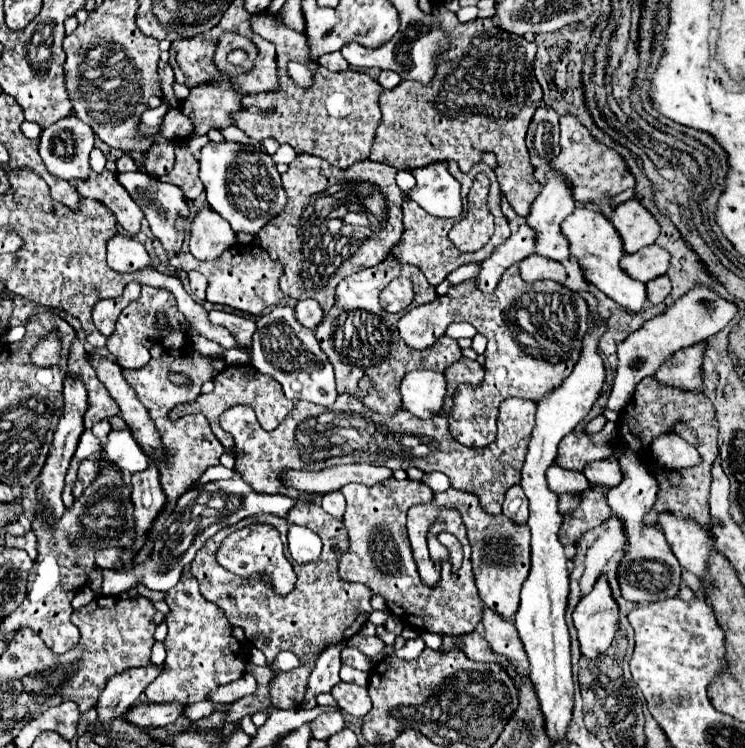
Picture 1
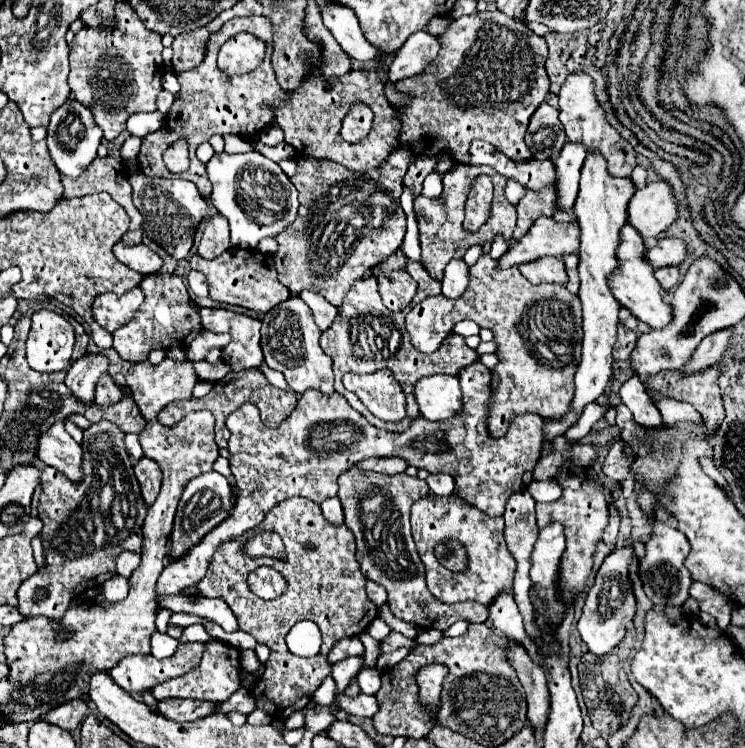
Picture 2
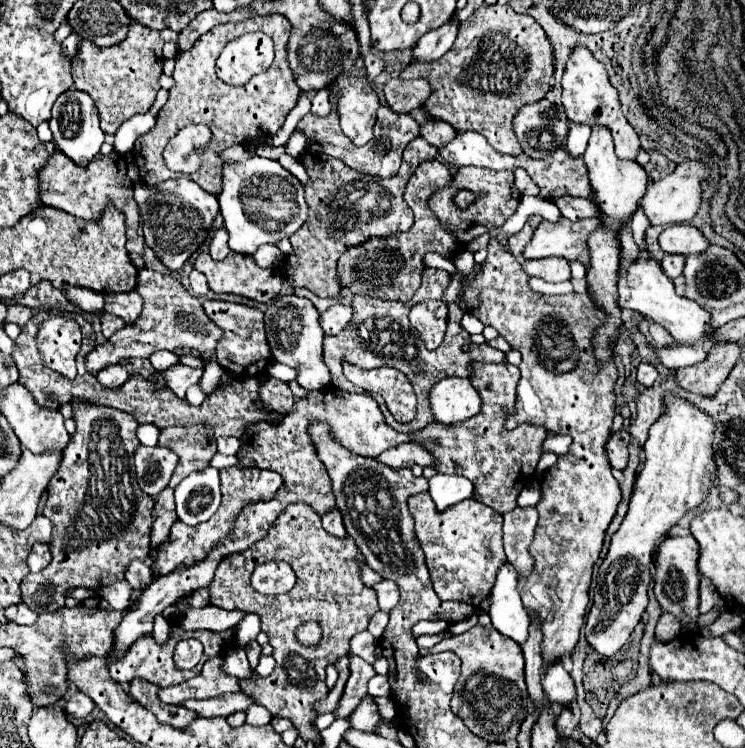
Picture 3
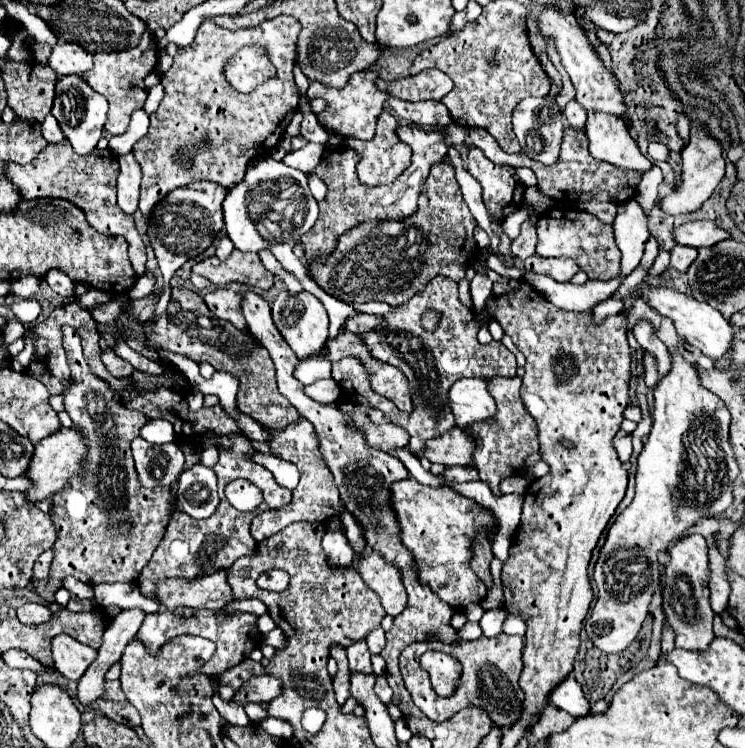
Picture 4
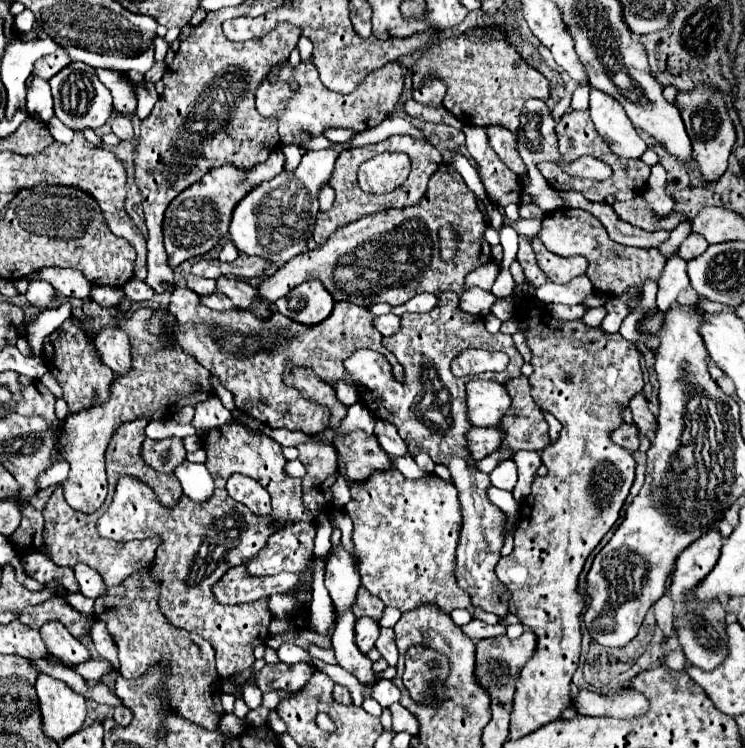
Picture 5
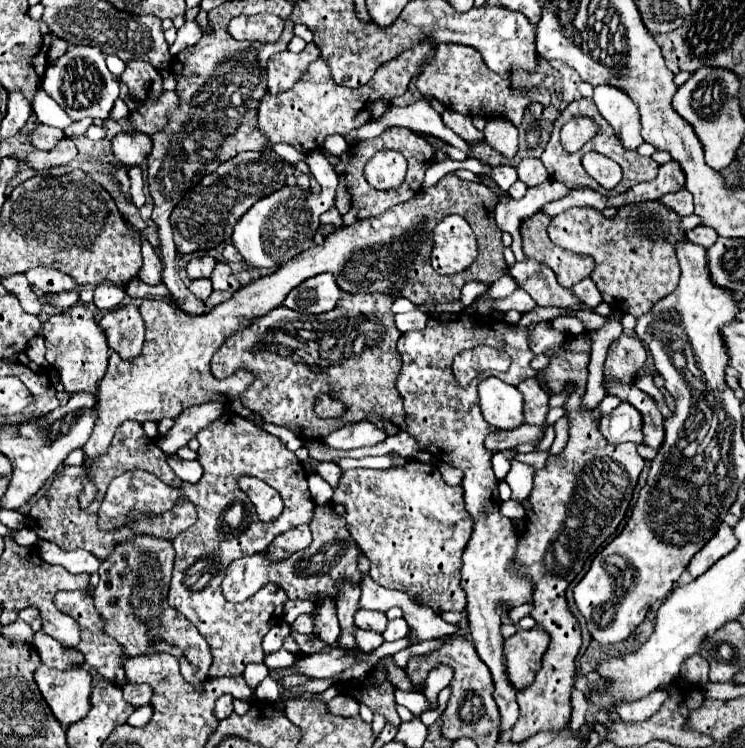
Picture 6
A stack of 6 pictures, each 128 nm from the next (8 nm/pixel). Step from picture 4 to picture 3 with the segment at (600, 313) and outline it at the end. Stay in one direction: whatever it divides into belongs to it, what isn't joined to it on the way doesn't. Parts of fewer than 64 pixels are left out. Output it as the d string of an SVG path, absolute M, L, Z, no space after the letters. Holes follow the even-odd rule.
M636 210L636 214L632 216L632 222L630 222L630 232L634 236L634 242L642 250L642 256L636 258L634 264L630 264L626 268L626 274L622 274L618 280L620 308L630 308L630 310L640 312L644 318L660 324L668 334L672 334L674 340L678 340L682 344L694 344L702 336L706 336L710 340L710 336L712 336L712 330L708 330L710 314L704 308L700 308L696 302L676 294L672 280L662 272L660 264L654 258L650 258L648 246L644 242L644 234L646 234L648 226L650 224L648 224L648 218L644 216L644 212Z

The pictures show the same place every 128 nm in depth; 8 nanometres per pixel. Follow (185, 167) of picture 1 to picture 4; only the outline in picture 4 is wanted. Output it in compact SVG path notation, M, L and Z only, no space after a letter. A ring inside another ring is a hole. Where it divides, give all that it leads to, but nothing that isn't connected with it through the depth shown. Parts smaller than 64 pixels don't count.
M276 16L272 20L264 20L264 24L258 24L256 28L244 28L244 30L224 30L216 26L214 22L204 22L198 32L194 42L188 48L180 48L178 54L174 56L172 68L162 76L162 86L166 90L164 100L160 102L160 108L150 116L150 128L144 138L140 138L134 144L134 158L142 166L142 192L140 192L140 210L148 218L152 208L172 190L180 188L184 184L196 182L196 180L210 180L218 182L224 188L236 186L246 172L246 166L258 158L266 156L282 138L286 126L290 124L298 108L298 91L294 81L294 58L296 58L296 40L300 32L300 22L294 20L292 16ZM256 42L268 50L268 56L276 68L276 77L266 83L259 85L253 92L244 94L236 92L224 78L222 68L230 56L234 56L244 44ZM208 138L210 146L202 152L196 154L192 168L184 170L174 162L174 154L178 148L194 148L198 140Z

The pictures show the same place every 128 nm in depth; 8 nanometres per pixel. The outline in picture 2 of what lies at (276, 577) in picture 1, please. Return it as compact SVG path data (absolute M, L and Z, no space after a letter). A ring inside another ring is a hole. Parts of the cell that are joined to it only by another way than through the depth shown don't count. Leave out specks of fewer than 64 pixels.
M260 532L260 534L256 534L254 538L250 538L242 546L242 554L252 556L252 558L258 558L258 556L270 556L270 558L278 558L278 560L286 558L284 542L282 542L278 532Z

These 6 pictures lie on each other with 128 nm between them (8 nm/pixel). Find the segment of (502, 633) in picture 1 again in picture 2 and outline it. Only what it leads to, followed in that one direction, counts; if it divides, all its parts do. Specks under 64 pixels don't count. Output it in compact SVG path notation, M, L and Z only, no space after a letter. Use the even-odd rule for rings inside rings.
M508 644L506 658L512 664L512 668L516 670L518 680L526 690L528 720L538 732L538 730L544 728L544 724L548 720L550 692L548 692L548 686L546 686L546 674L528 656L528 652L526 652L526 648L522 648L522 644Z

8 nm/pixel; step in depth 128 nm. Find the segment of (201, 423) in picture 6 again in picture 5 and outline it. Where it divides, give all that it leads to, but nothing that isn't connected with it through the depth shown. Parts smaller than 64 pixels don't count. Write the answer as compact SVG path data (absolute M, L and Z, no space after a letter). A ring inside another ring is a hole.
M210 396L208 400L196 404L196 414L194 414L194 420L192 424L196 428L218 428L222 424L226 424L230 420L230 410L226 410L220 402L218 396ZM146 438L142 444L142 460L156 472L172 474L174 468L186 460L186 450L182 446L182 440L178 438L166 438L166 440Z

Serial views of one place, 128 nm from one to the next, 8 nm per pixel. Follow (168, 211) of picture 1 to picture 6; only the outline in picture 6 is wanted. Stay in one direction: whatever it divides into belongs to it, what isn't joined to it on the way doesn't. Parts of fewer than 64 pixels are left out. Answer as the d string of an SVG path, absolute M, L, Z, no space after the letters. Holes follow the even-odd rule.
M272 150L266 152L240 152L232 160L220 164L208 174L192 192L184 194L184 200L172 210L172 230L178 254L192 254L196 250L210 250L232 236L234 224L240 216L260 198L272 194L286 184L288 162L278 158Z

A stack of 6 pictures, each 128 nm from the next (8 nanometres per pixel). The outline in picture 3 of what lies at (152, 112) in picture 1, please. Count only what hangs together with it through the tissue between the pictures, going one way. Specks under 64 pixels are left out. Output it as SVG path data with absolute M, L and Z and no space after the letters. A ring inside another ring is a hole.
M146 112L146 114L136 114L136 116L128 118L128 120L118 128L118 132L116 132L116 136L114 136L114 138L116 138L116 140L114 140L114 144L116 144L114 150L116 150L118 154L122 154L122 156L130 154L136 138L142 136L142 134L146 134L146 132L150 132L154 124L156 124L156 116L150 114L150 112Z

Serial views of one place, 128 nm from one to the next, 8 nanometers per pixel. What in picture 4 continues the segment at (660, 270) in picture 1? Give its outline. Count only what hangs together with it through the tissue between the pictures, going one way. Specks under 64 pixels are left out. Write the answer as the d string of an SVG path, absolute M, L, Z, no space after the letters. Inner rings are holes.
M698 220L698 222L686 222L678 228L672 230L674 242L680 246L690 246L690 248L702 248L702 246L714 246L722 240L728 240L728 232L718 228L710 220Z

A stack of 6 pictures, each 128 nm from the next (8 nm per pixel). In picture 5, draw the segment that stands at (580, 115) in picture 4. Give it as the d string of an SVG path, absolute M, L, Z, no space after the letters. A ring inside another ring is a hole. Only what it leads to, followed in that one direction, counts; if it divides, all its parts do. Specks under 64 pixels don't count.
M578 86L576 92L574 92L574 96L572 96L570 108L572 110L586 110L588 108L588 92L590 92L588 86Z

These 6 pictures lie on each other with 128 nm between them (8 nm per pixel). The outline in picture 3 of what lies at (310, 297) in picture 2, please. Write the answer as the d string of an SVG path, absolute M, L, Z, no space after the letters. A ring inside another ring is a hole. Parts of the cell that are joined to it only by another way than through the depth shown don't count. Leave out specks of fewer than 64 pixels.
M334 304L320 314L320 326L326 334L340 334L348 326L350 316L352 316L352 310L348 306Z

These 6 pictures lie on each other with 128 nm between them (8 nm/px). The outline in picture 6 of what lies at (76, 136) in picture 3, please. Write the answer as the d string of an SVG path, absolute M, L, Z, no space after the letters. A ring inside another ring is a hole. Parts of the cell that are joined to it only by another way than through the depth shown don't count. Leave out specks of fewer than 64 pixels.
M72 46L66 54L62 54L56 64L46 70L42 86L72 120L82 120L84 116L100 120L108 118L120 92L118 80L104 62L104 54L100 52L100 48L90 46Z

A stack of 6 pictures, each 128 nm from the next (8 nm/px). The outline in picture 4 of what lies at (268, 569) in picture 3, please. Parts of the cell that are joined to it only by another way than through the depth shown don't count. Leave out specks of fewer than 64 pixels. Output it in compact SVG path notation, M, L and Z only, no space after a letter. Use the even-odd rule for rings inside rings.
M268 570L258 576L258 588L270 592L282 592L288 587L288 573L284 570Z

